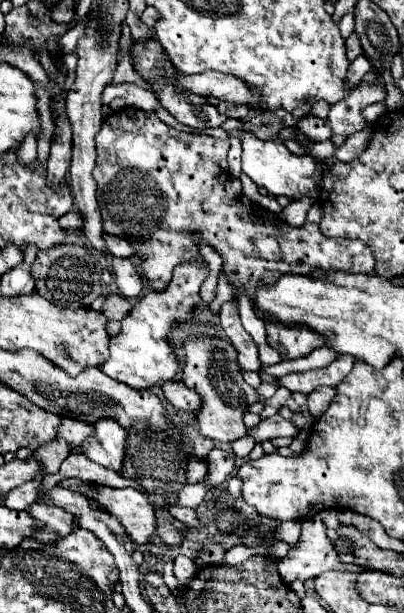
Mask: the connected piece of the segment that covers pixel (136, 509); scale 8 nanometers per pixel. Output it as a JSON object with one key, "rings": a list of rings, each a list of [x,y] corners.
{"rings":[[[63,479],[61,489],[71,489],[95,499],[103,509],[119,519],[127,529],[133,543],[145,545],[155,535],[155,507],[149,503],[147,495],[135,489],[111,489],[95,483],[85,483],[79,479]]]}

